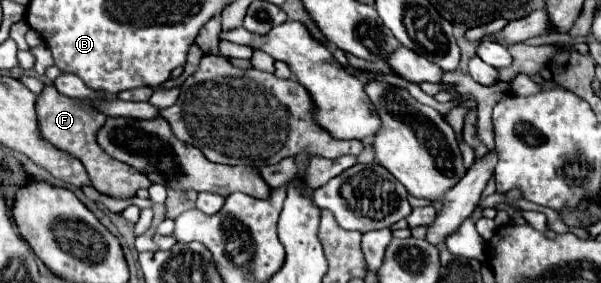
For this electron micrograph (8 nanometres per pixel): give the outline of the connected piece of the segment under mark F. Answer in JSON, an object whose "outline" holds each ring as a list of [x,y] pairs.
{"outline":[[[45,86],[45,90],[41,92],[41,96],[37,100],[37,118],[39,118],[41,134],[51,144],[55,144],[59,150],[63,150],[83,162],[83,166],[93,182],[93,188],[97,192],[107,194],[111,198],[133,198],[139,188],[151,186],[151,180],[147,176],[143,176],[135,168],[131,168],[111,156],[107,156],[101,150],[95,136],[97,136],[99,124],[103,124],[107,116],[103,116],[103,112],[99,112],[95,106],[91,106],[91,100],[69,98],[69,96],[63,96],[61,92],[57,92],[53,86]]]}

